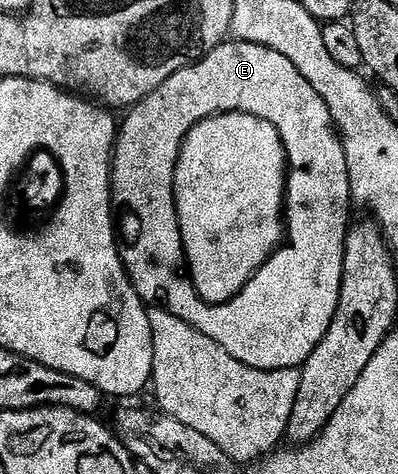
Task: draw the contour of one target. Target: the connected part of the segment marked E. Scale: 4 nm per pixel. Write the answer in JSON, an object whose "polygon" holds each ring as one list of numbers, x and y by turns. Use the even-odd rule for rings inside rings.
{"polygon":[[231,38,224,43,218,44,208,56,202,56,194,64,190,64,189,67,177,70,177,74,173,74,164,84,157,86,157,90,150,92,144,100,140,100,126,113,126,116,127,121,124,124,122,121,115,141,115,155,111,165,111,198,114,211,117,213,117,236,121,241,123,265,127,267,127,275,130,276,133,286,143,303,148,306,164,308,166,312,172,312,177,318,189,322,189,326,193,326,197,330,201,330,201,334,213,338,213,342,217,342,217,346,229,350,229,354,233,354,233,358,237,358,237,362,245,362,245,366,253,366,257,370,302,369,308,358,313,354,313,350,317,350,319,343,327,337,327,331,335,317,335,311,339,305,341,286,343,285,343,263,345,262,347,233,353,227,353,219,351,220,353,197,350,190,349,166,346,165,345,150,343,149,343,138,340,136,335,123,331,121,331,111,327,103,321,98,321,94,317,94,317,90,313,90,313,86,305,78,305,74,301,74,301,70,297,70,297,66,293,66,293,62,289,62,289,58,285,58,285,54,281,54,269,46,261,46,253,42],[223,112,244,112,245,114,253,114,257,118,265,118,281,134,283,144,287,147,287,162,289,165,289,187,285,197,285,236,287,241,285,246,280,246,263,263,261,270,257,270,257,274,253,279,232,300,224,304,210,304,197,294,195,283,192,282,189,275,187,256,183,253,183,239,181,238,177,206,175,205,175,167,179,161,179,152,183,148,183,143,189,134,189,130,193,130,193,126,197,126,202,120,207,120,210,116,220,116]]}

